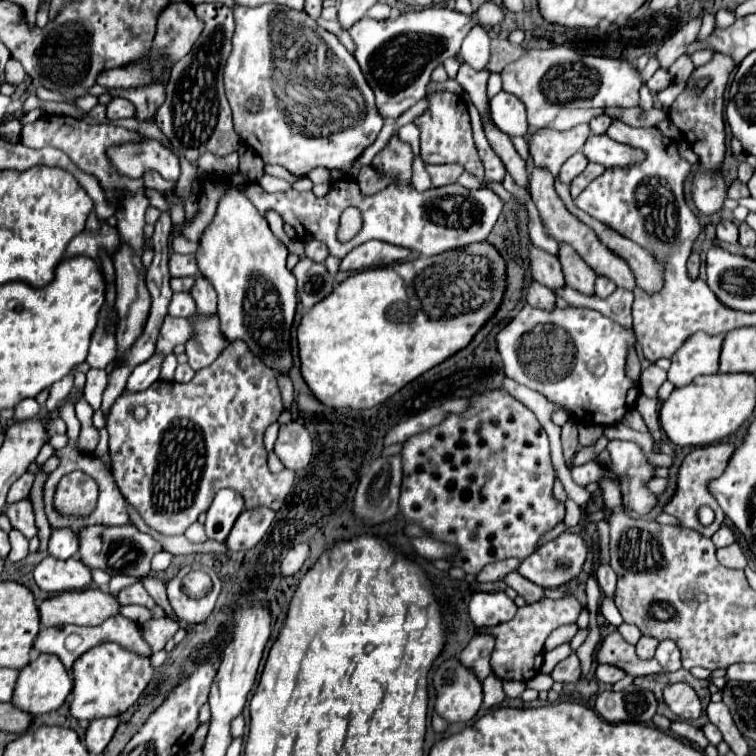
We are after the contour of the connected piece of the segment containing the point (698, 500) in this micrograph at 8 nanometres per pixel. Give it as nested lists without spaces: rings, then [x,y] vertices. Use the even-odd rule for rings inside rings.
[[[721,443],[715,450],[715,458],[714,445],[697,447],[691,451],[681,464],[679,480],[677,480],[677,492],[675,492],[675,496],[671,498],[671,502],[665,506],[665,512],[671,514],[671,516],[675,516],[675,518],[679,518],[683,526],[697,530],[697,532],[701,532],[703,536],[713,536],[713,534],[719,530],[725,514],[723,514],[723,510],[719,508],[719,504],[715,502],[715,498],[711,496],[711,492],[707,490],[707,484],[709,484],[709,480],[715,480],[715,478],[719,478],[719,476],[723,474],[723,470],[725,470],[725,466],[727,466],[729,456],[733,454],[733,450],[735,450],[735,446],[733,446],[732,443]],[[701,506],[709,506],[709,508],[715,512],[715,522],[713,522],[713,524],[703,526],[703,524],[699,522],[697,512],[699,512]]]

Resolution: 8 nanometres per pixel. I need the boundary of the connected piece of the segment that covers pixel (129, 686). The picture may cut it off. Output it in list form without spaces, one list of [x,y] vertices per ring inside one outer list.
[[[101,644],[91,648],[73,666],[73,690],[71,690],[71,716],[79,722],[91,722],[95,718],[119,716],[137,702],[141,692],[153,678],[149,660],[141,660],[135,652],[125,652],[117,644]]]

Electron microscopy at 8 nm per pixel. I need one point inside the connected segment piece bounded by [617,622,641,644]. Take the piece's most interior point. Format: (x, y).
(628, 632)

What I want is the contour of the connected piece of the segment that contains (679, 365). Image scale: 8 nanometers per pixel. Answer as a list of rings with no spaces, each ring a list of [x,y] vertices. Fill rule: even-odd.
[[[695,334],[691,336],[681,350],[671,358],[671,368],[667,380],[675,386],[687,386],[695,376],[717,374],[719,370],[719,350],[723,336]]]

